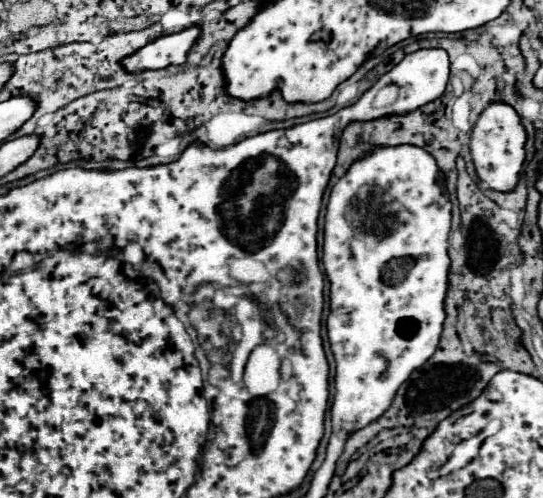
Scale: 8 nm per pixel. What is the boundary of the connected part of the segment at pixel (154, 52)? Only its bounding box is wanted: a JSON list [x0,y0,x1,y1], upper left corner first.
[119,28,199,74]

